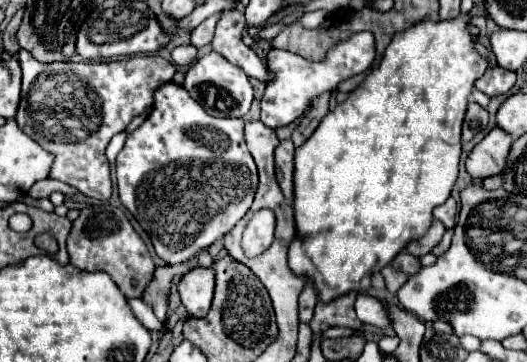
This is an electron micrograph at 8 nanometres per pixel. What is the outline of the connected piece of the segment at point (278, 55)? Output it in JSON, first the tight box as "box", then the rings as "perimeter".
{"box":[261,31,375,129],"perimeter":[[[369,31],[355,33],[349,41],[341,41],[327,53],[325,61],[321,63],[311,63],[289,51],[271,49],[267,53],[267,67],[273,73],[273,79],[267,83],[267,89],[261,99],[261,121],[272,129],[289,125],[311,107],[313,99],[337,89],[337,85],[341,83],[341,71],[349,71],[353,75],[363,73],[371,67],[373,59],[375,59],[375,39]]]}

